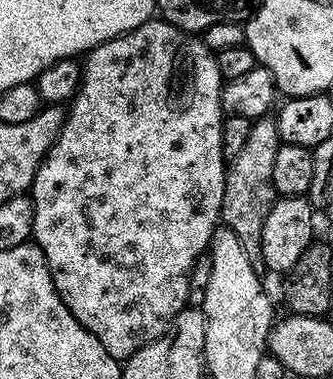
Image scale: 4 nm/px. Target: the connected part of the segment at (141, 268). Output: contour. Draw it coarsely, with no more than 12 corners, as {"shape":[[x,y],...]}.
{"shape":[[161,17],[84,56],[32,238],[118,361],[221,218],[216,54]]}

